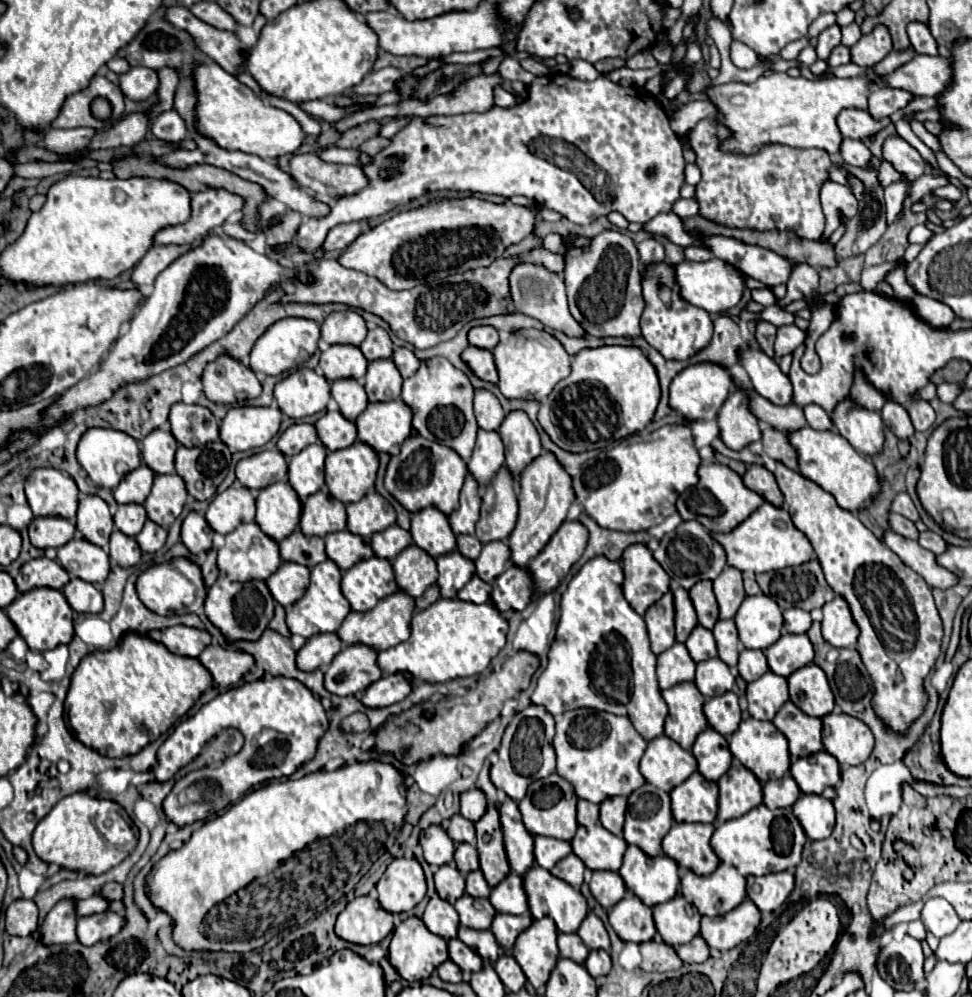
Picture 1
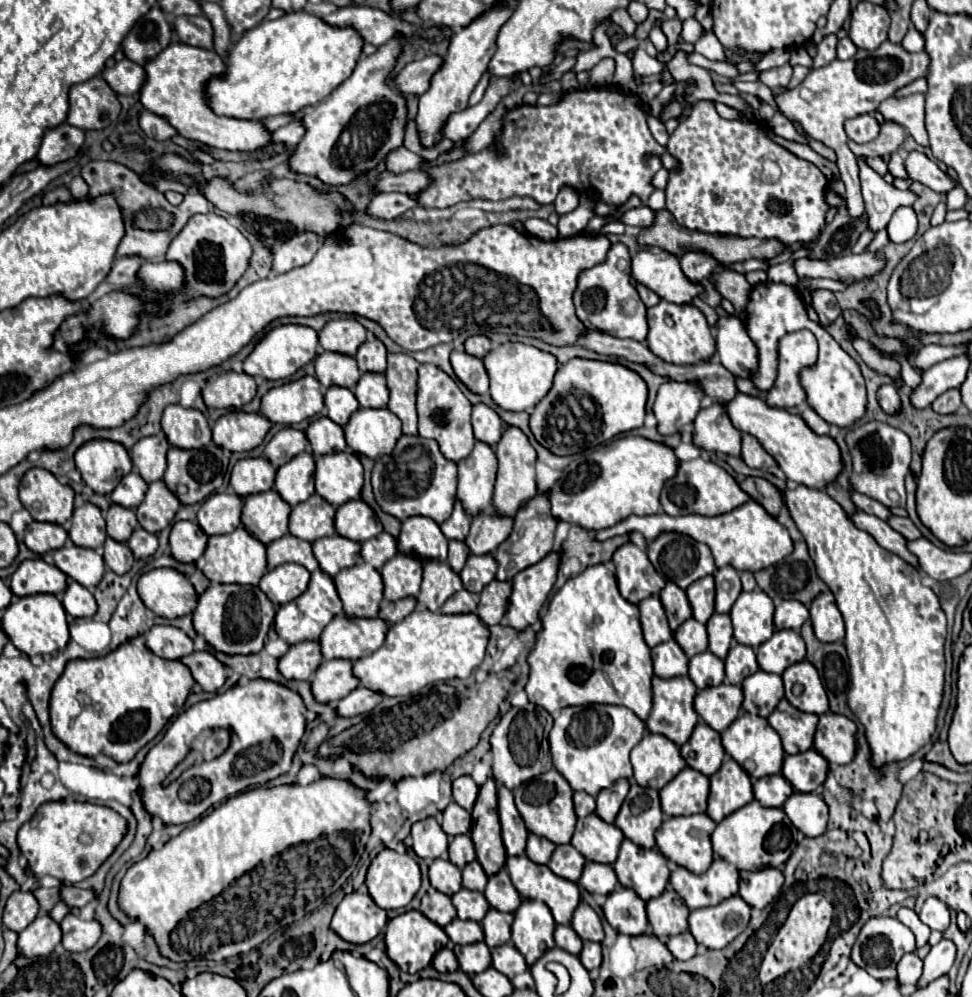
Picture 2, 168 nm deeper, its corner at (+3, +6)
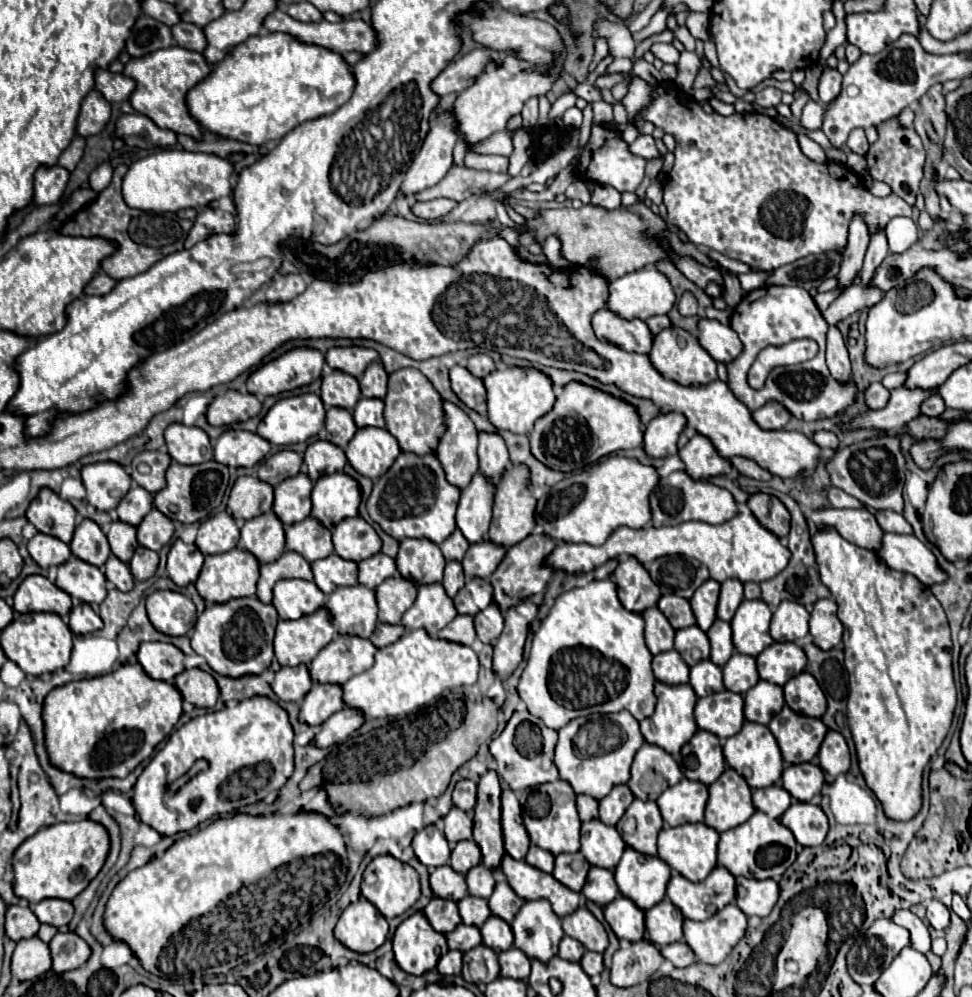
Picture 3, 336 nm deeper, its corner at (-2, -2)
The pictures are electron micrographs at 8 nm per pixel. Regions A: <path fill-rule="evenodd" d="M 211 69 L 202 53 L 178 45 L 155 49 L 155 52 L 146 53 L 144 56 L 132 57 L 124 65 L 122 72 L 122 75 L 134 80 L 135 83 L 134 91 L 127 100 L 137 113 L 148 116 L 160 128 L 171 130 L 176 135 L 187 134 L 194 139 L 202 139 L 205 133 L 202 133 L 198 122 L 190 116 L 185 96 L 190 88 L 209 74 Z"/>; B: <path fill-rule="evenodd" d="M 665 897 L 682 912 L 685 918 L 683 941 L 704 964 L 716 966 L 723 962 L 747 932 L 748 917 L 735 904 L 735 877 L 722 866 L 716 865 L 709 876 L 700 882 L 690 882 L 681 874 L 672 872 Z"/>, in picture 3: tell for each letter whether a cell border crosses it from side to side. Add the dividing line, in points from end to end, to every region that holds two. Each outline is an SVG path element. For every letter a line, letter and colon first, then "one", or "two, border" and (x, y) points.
A: one
B: two, border (734, 902), (728, 903), (706, 919), (685, 919)

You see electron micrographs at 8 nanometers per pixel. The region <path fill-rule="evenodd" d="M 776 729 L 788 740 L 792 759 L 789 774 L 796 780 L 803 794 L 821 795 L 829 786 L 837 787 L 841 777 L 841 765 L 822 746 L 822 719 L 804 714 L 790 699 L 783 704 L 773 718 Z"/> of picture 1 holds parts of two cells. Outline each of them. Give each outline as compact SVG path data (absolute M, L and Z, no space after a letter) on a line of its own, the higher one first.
M790 699L773 718L776 729L788 740L791 759L805 758L823 750L822 719L804 714Z
M824 749L805 758L793 759L789 774L796 780L803 794L821 795L829 786L837 787L841 765Z

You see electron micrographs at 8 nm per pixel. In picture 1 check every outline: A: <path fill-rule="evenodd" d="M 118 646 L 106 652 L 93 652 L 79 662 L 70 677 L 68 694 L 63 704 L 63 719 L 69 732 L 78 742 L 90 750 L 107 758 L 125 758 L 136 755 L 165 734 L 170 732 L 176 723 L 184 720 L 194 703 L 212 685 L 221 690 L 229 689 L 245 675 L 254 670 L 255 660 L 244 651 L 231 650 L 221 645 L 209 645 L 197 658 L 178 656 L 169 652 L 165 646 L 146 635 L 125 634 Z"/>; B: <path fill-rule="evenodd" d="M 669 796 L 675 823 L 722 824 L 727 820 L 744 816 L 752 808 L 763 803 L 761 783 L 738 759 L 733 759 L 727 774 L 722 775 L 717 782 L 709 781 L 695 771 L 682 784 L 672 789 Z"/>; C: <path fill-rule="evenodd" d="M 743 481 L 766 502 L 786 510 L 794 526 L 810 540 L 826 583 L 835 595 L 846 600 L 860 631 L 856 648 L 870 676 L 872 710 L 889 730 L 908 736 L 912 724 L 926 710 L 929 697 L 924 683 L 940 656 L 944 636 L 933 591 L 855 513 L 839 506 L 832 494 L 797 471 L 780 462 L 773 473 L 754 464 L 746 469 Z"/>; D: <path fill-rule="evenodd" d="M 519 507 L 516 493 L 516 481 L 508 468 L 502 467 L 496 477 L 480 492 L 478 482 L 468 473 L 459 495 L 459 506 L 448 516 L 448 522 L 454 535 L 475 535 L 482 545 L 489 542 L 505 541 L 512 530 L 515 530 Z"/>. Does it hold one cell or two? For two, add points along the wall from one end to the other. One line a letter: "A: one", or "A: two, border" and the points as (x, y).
A: two, border (197, 658), (199, 663), (209, 673), (212, 684)
B: two, border (717, 782), (718, 795), (715, 822)
C: two, border (773, 472), (775, 482), (783, 497), (782, 507)
D: two, border (481, 492), (479, 515), (474, 524), (475, 534)

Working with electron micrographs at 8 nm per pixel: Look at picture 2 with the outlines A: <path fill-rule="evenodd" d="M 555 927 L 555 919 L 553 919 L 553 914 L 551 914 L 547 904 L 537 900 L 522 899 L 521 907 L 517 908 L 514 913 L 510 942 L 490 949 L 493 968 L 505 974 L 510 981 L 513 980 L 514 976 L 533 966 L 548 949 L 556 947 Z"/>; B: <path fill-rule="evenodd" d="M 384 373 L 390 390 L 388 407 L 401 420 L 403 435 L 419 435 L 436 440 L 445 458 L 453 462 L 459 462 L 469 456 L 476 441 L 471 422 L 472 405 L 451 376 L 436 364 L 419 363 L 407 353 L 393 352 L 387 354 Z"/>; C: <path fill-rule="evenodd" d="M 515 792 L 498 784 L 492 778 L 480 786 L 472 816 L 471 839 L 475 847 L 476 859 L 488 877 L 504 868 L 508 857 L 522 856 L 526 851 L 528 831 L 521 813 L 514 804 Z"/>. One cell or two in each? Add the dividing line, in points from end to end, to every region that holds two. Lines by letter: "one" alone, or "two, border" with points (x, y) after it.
A: two, border (510, 942), (520, 954), (529, 966)
B: two, border (420, 363), (417, 369), (416, 394), (414, 397), (418, 434)
C: two, border (498, 784), (496, 789), (497, 815), (501, 840), (507, 857)

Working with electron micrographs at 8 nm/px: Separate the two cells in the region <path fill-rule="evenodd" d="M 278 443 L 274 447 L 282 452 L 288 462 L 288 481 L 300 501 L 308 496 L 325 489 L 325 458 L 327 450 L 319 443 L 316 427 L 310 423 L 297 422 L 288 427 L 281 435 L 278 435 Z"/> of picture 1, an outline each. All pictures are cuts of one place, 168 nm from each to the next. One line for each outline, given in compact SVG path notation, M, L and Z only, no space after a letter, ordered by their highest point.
M297 422L288 427L281 435L278 435L278 443L274 447L282 452L286 459L295 456L304 448L319 443L316 427L310 423Z
M321 443L312 444L291 456L288 462L288 481L300 501L325 489L325 458L327 450Z

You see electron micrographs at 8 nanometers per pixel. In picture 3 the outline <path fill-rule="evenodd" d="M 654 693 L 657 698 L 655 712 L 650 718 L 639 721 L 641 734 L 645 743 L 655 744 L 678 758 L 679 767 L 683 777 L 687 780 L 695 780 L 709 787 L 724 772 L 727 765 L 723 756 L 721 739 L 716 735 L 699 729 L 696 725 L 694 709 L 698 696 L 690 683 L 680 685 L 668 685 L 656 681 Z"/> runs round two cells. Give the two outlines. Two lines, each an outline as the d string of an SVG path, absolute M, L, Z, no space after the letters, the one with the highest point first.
M656 681L654 693L657 698L655 712L650 718L639 721L641 734L645 743L655 744L668 754L678 757L682 745L686 744L686 741L690 740L691 736L694 736L699 729L694 716L698 696L690 683L668 685Z
M702 729L682 745L677 758L683 777L706 787L718 780L727 765L721 739Z

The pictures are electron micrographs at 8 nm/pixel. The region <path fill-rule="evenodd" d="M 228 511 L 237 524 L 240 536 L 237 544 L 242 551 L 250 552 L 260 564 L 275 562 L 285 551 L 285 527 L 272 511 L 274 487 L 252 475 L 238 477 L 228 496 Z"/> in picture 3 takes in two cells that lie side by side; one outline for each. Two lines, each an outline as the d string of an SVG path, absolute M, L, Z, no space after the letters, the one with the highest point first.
M252 475L238 477L228 496L228 511L237 524L272 511L274 487Z
M273 511L240 524L237 544L260 564L275 562L285 551L285 527Z

